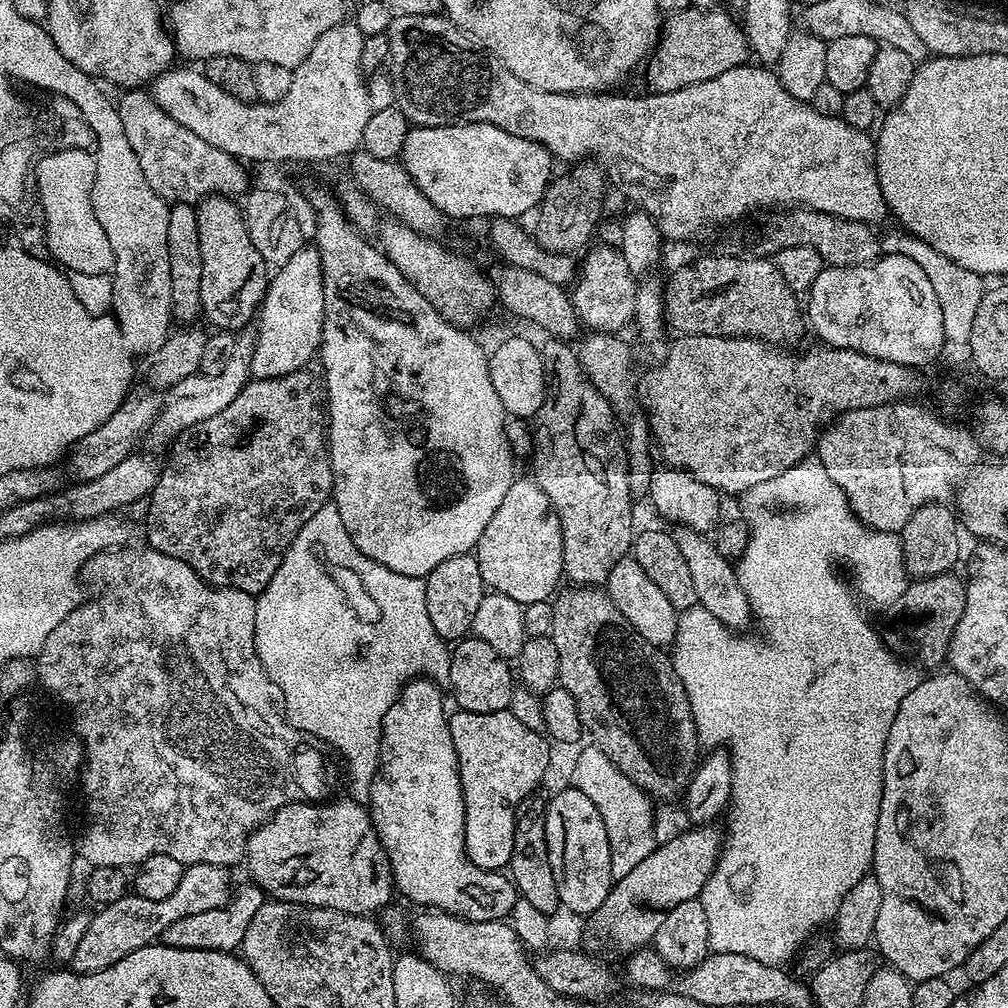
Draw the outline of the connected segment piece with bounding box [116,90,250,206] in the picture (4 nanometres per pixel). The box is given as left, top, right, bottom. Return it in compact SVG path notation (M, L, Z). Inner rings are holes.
M128 90L118 100L116 109L118 118L122 118L122 130L130 138L130 150L146 174L146 182L169 205L197 205L208 196L239 197L250 188L248 176L244 173L245 165L236 157L210 146L203 138L198 138L194 130L178 126L162 106L155 104L151 95L144 90Z

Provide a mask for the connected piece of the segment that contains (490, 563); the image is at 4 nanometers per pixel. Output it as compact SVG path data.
M513 479L510 490L506 490L498 510L494 510L494 518L486 522L486 530L482 530L482 538L478 538L474 555L478 562L478 570L482 570L485 589L506 594L506 598L514 598L514 602L523 605L553 599L554 593L561 587L559 584L564 570L562 526L556 507L552 505L550 498L546 498L535 479Z

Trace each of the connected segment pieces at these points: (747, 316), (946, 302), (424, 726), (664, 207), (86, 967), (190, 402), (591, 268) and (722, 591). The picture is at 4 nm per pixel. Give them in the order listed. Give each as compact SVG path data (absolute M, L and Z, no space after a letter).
M747 255L704 256L684 264L663 285L664 319L667 327L685 336L748 336L773 346L792 346L800 336L802 308L796 305L797 293L782 282L775 263L768 258L749 258Z
M903 230L895 231L880 236L881 253L914 258L914 262L918 262L918 266L926 273L926 278L930 278L930 286L934 286L938 306L942 306L942 330L945 341L949 345L967 345L970 329L974 326L974 318L978 314L978 305L981 304L986 291L985 277L950 262L948 258L938 254L929 244L922 242L916 236L909 236Z
M427 678L409 680L408 683L400 689L400 696L396 699L396 701L394 701L394 703L392 703L390 710L386 710L386 718L382 722L382 738L380 739L380 765L376 768L376 777L374 778L374 782L372 783L370 798L368 799L368 804L370 805L370 811L372 814L372 825L376 827L378 838L382 842L382 846L384 847L386 854L388 855L388 861L390 862L390 866L392 867L392 882L395 891L399 893L399 895L401 892L401 894L404 895L406 899L413 900L413 902L416 904L424 904L420 906L427 906L432 910L449 912L452 916L460 917L461 920L474 920L476 922L486 922L487 920L503 920L505 918L511 917L512 907L516 905L516 901L518 899L516 885L512 883L511 879L509 879L507 875L501 874L500 872L487 872L486 870L482 870L478 866L474 866L474 862L470 862L470 858L468 857L466 850L464 849L464 831L466 830L466 822L464 821L464 799L462 798L462 786L460 785L460 771L458 770L458 758L454 754L454 738L450 738L450 726L448 725L449 713L447 711L444 712L444 696L440 692L443 692L441 685L434 684Z
M397 15L396 21L388 28L388 68L392 71L392 89L390 89L391 95L394 97L395 107L400 109L400 112L405 118L413 125L425 128L426 126L450 126L451 124L489 124L490 126L498 126L498 130L506 130L506 134L511 136L517 136L518 138L526 138L530 142L538 142L543 144L546 151L548 151L553 158L557 161L570 160L569 162L595 162L603 169L605 177L625 196L628 200L633 200L633 205L638 206L639 211L644 212L646 215L653 220L658 226L661 237L665 241L668 240L692 240L695 236L700 236L703 232L708 232L711 228L720 228L723 224L732 224L735 220L744 220L747 216L752 216L755 212L764 212L767 208L780 208L776 210L787 210L789 208L809 208L810 210L818 210L822 214L834 214L838 218L843 220L857 220L863 224L869 226L876 226L883 216L889 215L888 207L886 202L882 198L882 190L878 186L878 174L876 173L876 145L873 137L868 132L862 130L854 130L854 126L850 126L846 121L841 120L839 116L827 116L818 111L817 108L812 107L811 103L796 100L788 93L784 88L784 83L780 81L779 75L775 71L769 70L764 66L745 66L742 68L735 68L734 70L726 70L726 74L718 74L718 78L710 78L706 82L698 82L697 84L691 84L685 88L679 88L673 92L653 92L651 94L643 94L644 96L612 96L616 94L593 94L590 92L543 92L538 90L534 86L530 86L526 82L522 82L522 78L514 78L514 74L510 74L510 70L506 70L506 66L502 66L500 61L492 59L487 52L481 50L474 43L472 37L461 32L451 20L447 18L429 18L427 16L402 16Z
M190 864L182 874L174 894L166 898L142 898L126 894L118 902L103 905L93 915L89 929L78 943L70 965L73 972L101 972L114 962L134 954L147 944L155 944L167 927L174 926L178 918L190 918L190 914L203 914L206 910L228 907L228 900L234 891L234 883L228 877L229 869L218 864Z
M241 331L236 338L234 355L230 357L230 362L226 365L226 370L222 370L222 374L217 376L197 374L167 389L166 399L163 401L160 413L156 415L156 421L152 424L150 436L156 440L171 442L190 426L210 418L210 414L218 414L218 410L223 410L225 406L230 406L230 402L238 398L238 394L252 376L252 355L255 345L256 332Z
M589 247L583 253L584 261L582 259L579 261L574 283L570 288L572 305L585 329L588 328L592 332L620 334L627 324L629 327L636 319L638 280L630 270L630 266L626 266L626 258L622 258L619 247L597 247Z
M677 527L674 535L678 542L678 550L682 550L682 558L686 558L686 567L690 569L697 605L710 610L710 614L714 614L714 618L718 618L718 622L722 622L727 628L747 629L744 627L750 622L753 623L754 613L742 590L740 579L736 577L733 561L722 558L715 543L705 533Z

